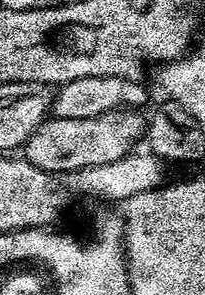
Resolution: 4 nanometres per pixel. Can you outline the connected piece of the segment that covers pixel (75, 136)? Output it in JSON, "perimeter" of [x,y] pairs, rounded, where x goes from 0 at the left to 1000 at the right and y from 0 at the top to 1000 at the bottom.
{"perimeter":[[[678,366],[556,373],[493,393],[454,393],[415,407],[351,400],[234,397],[127,488],[122,532],[224,590],[273,597],[341,593],[395,569],[434,569],[473,556],[551,556],[551,542],[590,542],[644,519],[678,478],[702,478],[722,444],[722,390]]]}

